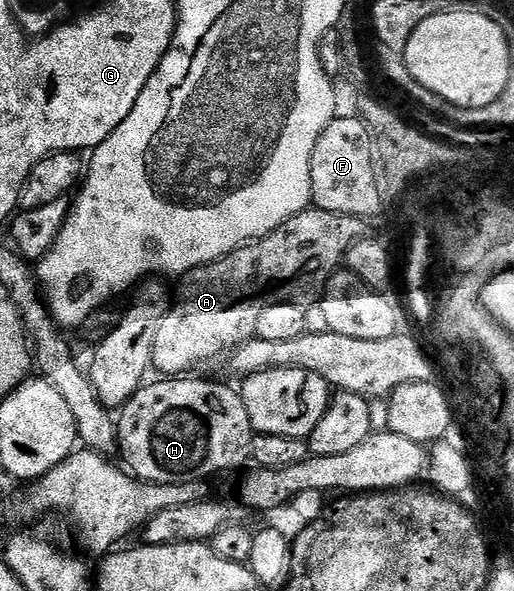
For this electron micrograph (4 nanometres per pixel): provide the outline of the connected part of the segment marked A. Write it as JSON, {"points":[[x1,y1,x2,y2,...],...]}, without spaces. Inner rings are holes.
{"points":[[307,208,302,210,296,216,292,216,280,228,276,228,270,234,265,234,253,242,248,242,244,246,238,247,230,254,226,254,223,258,218,258,215,262,209,262,207,266,198,266,195,270,190,271,185,275,182,286,182,291,177,291,176,301,167,309,165,316,160,320,160,328,156,336,156,344,154,345,154,364,153,369,159,370,159,375,162,376,186,376,194,370,197,366,202,366,205,362,210,362,213,358,218,358,229,355,231,352,238,349,251,338,256,335,256,323,260,320,261,314,264,313,264,308,268,308,272,304,280,304,281,302,296,302,299,304,309,303,311,300,317,299,322,293,322,289,328,284,328,280,336,271,343,265,348,248,353,242,360,238,367,237,368,230,366,230,367,223,356,216,344,216,343,214,333,214,327,210,319,210,317,208]]}

